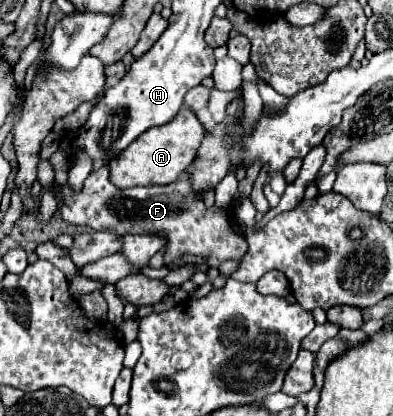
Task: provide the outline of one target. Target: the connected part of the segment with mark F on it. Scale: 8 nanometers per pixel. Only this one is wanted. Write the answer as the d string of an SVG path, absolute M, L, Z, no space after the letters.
M100 166L98 170L90 172L78 194L72 194L68 182L64 186L54 184L52 192L54 198L62 202L60 208L62 218L70 224L86 224L92 230L106 230L118 236L146 234L146 232L166 234L168 238L164 254L166 264L172 264L182 254L194 254L198 258L208 260L210 266L218 266L228 258L242 260L242 256L248 250L246 238L232 232L230 214L216 210L216 206L208 210L204 206L204 200L198 202L198 198L190 194L190 182L186 182L186 176L180 176L176 182L166 186L120 190L108 180L108 166Z

